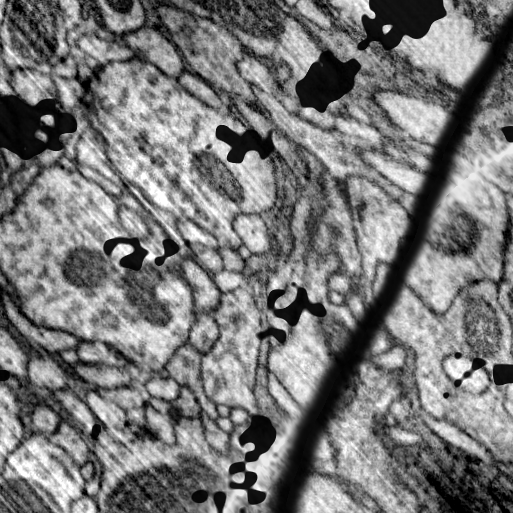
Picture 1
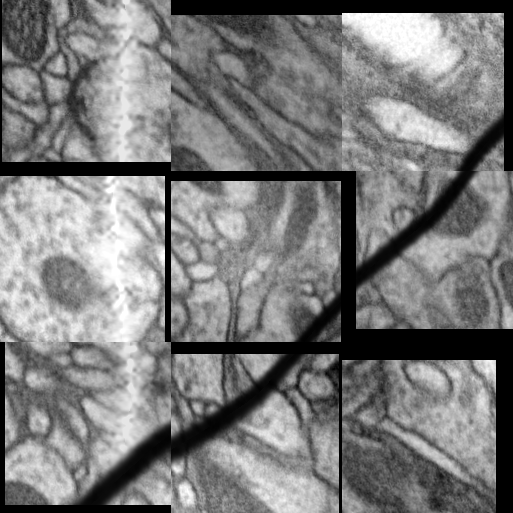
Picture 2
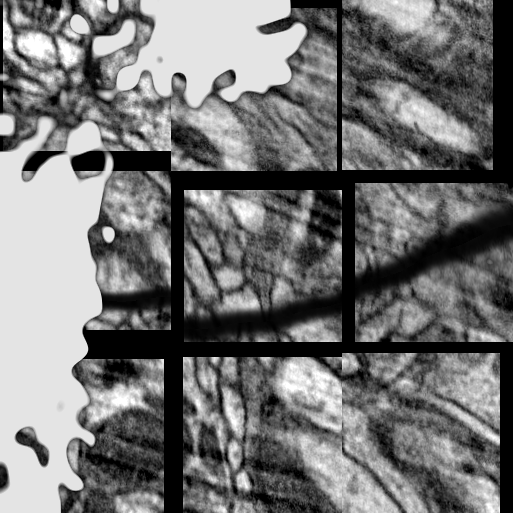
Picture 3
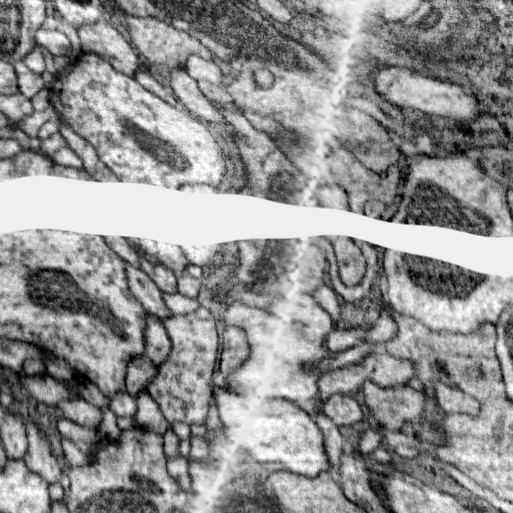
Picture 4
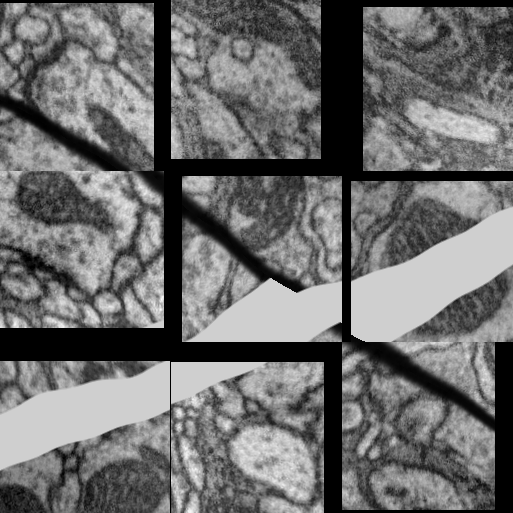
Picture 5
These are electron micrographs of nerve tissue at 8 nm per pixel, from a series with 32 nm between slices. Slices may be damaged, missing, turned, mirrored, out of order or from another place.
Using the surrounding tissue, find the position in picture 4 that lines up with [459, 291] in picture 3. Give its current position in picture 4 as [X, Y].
[433, 361]

